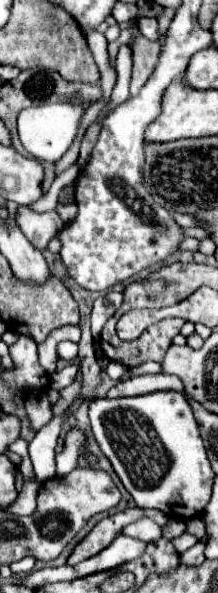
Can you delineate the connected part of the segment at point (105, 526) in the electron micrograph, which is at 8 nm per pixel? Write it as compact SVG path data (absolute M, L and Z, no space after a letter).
M133 507L133 509L125 509L125 511L119 511L119 513L113 513L113 515L107 515L105 519L101 519L93 529L91 533L73 549L73 553L69 555L67 563L79 563L91 555L97 555L101 549L105 549L129 523L135 523L137 519L143 519L143 517L149 517L153 519L155 523L159 525L165 525L167 523L167 515L163 511L153 511L153 509L139 509L139 507Z

